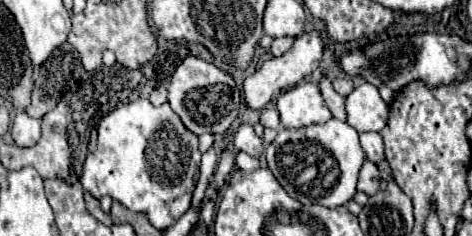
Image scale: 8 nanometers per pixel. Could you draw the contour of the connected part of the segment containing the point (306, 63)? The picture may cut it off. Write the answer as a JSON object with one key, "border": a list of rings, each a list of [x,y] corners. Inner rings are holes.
{"border":[[[317,31],[305,33],[305,35],[297,37],[295,43],[293,43],[293,47],[291,47],[287,53],[283,53],[281,57],[273,57],[273,59],[269,59],[269,61],[265,61],[265,63],[257,69],[257,73],[253,73],[253,75],[249,75],[249,77],[245,79],[243,91],[245,91],[245,103],[247,103],[247,107],[259,111],[259,109],[263,109],[263,107],[271,101],[271,97],[273,97],[277,91],[289,89],[289,87],[297,85],[301,79],[305,79],[307,75],[311,75],[311,73],[319,67],[321,53],[323,53],[323,43],[321,43],[321,37],[319,37]]]}

